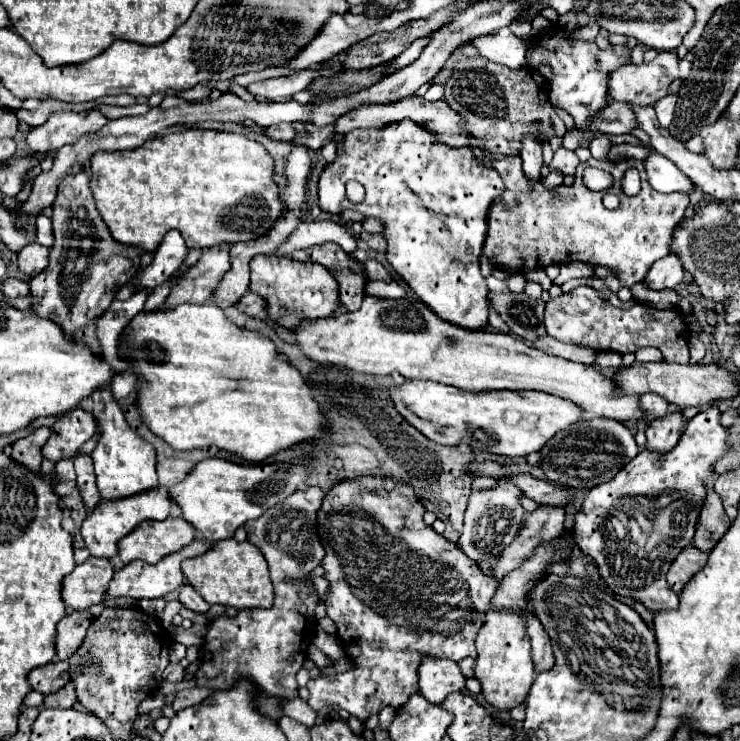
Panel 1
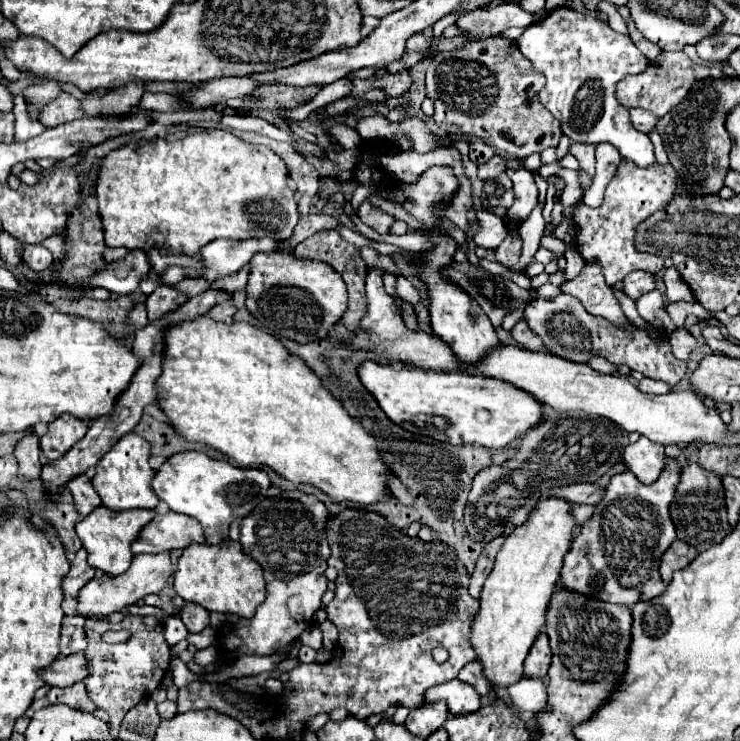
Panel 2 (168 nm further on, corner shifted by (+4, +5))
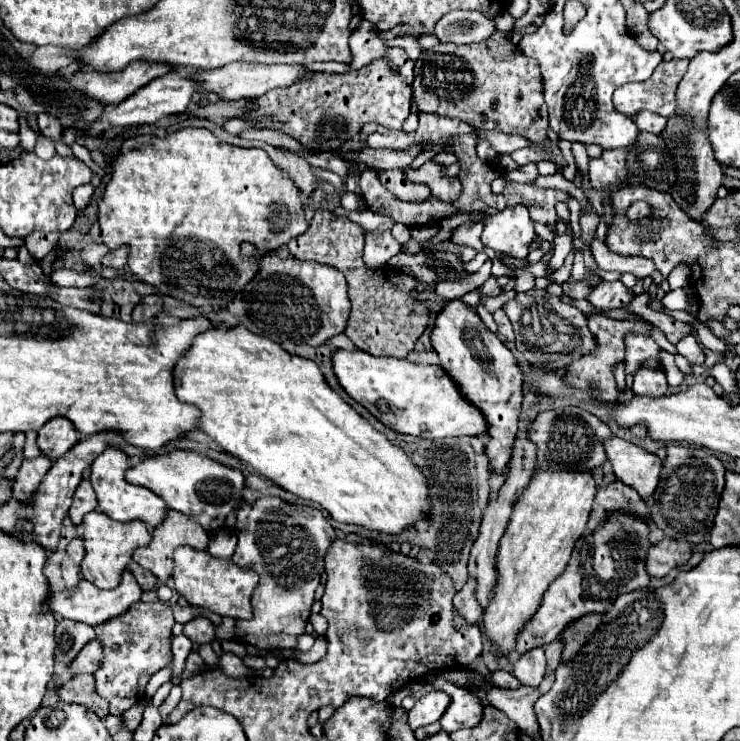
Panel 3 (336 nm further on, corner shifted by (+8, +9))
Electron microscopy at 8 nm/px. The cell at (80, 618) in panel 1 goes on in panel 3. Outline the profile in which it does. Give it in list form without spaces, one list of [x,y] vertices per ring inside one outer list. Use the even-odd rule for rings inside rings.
[[[60,619],[56,625],[56,659],[62,663],[70,663],[80,653],[80,649],[94,637],[96,635],[90,625]]]

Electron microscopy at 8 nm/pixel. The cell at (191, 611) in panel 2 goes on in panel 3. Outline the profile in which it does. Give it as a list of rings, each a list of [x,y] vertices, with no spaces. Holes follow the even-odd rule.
[[[198,615],[198,617],[194,617],[192,621],[184,623],[184,631],[182,631],[182,633],[184,633],[192,643],[202,645],[202,643],[210,643],[210,641],[214,639],[214,625],[212,625],[212,621],[210,621],[208,617]]]

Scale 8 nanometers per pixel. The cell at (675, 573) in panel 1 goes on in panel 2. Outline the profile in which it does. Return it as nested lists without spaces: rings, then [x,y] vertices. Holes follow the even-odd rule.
[[[674,541],[666,549],[666,553],[662,555],[662,561],[660,561],[660,577],[662,577],[662,581],[670,583],[672,573],[678,571],[678,569],[684,569],[696,555],[698,555],[698,551],[694,547],[690,547],[688,543]]]

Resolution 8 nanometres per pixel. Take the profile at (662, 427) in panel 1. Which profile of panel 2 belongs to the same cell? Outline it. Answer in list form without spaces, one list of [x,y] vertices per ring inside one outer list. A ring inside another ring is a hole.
[[[640,437],[634,445],[624,447],[622,463],[644,485],[654,483],[664,469],[664,447],[650,443],[646,437]]]

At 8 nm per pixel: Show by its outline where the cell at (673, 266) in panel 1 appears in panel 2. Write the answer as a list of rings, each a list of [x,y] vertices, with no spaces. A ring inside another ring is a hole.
[[[632,271],[630,275],[626,275],[624,279],[624,295],[628,295],[632,301],[636,301],[638,297],[642,297],[644,293],[652,291],[656,287],[656,281],[654,281],[654,275],[652,273],[646,273],[646,271]]]

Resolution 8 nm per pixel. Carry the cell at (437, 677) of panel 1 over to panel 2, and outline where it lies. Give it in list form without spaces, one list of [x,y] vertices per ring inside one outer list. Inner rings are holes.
[[[450,679],[444,683],[428,689],[424,696],[425,701],[440,701],[446,699],[452,717],[468,715],[480,709],[480,695],[468,683],[460,679]]]

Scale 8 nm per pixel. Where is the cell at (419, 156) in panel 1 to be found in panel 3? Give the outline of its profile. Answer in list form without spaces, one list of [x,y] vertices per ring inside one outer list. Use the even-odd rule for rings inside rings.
[[[460,299],[448,301],[436,315],[430,339],[434,351],[440,355],[440,365],[450,371],[450,377],[458,383],[462,395],[486,415],[488,433],[492,435],[492,441],[486,445],[486,455],[490,459],[490,469],[496,473],[502,471],[512,457],[512,445],[516,439],[518,413],[522,403],[524,375],[518,367],[518,361],[498,339],[498,335],[486,329],[478,313]]]

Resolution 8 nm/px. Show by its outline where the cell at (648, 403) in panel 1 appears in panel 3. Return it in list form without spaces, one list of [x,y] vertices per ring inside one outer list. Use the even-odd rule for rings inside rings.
[[[638,369],[634,375],[634,393],[636,395],[648,395],[648,397],[662,397],[668,391],[666,375],[664,371],[652,371],[652,369]]]

